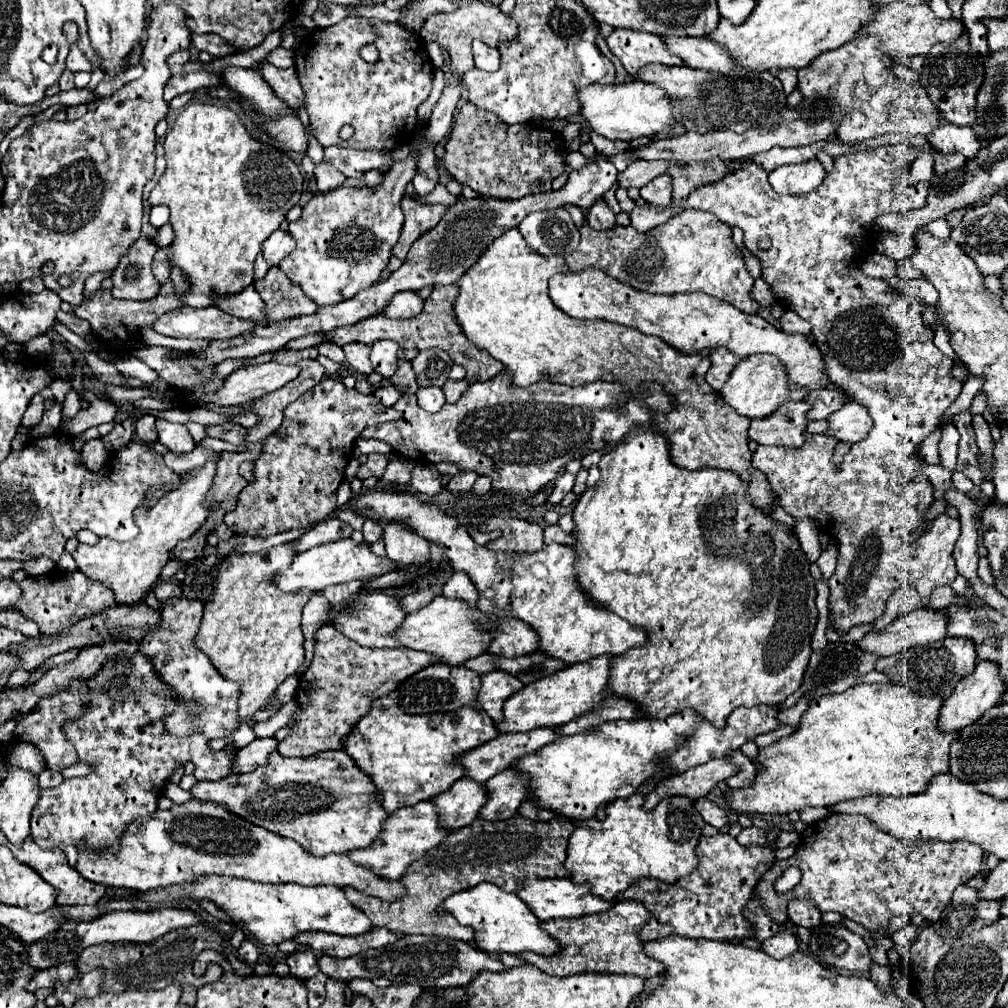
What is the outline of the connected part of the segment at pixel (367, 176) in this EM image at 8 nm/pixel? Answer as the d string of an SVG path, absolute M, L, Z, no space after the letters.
M378 169L367 170L363 176L361 176L361 184L365 186L365 188L377 188L381 182L383 182L383 172Z

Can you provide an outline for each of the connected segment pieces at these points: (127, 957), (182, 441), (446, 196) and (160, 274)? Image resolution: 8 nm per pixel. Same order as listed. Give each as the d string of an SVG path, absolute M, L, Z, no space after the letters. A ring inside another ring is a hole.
M205 924L191 926L191 928L179 928L171 930L159 940L153 940L151 944L131 944L131 942L107 942L89 946L81 952L77 966L79 972L91 972L93 968L105 968L105 980L103 990L107 992L121 992L121 990L161 990L169 986L171 982L179 982L183 986L183 1004L195 1004L195 990L201 986L201 980L193 976L191 964L199 950L221 948L221 934L211 930Z
M157 420L157 432L159 432L159 442L175 454L191 452L195 448L195 440L191 438L189 430L183 424L171 424L167 420Z
M437 184L435 192L431 192L427 198L421 198L421 196L417 196L417 194L415 194L415 198L421 200L421 202L431 202L431 204L437 204L437 202L441 202L441 204L455 204L455 202L459 200L459 196L449 194L449 192L443 188L443 184Z
M171 246L159 248L159 252L155 254L155 260L153 260L153 274L155 274L155 278L157 278L161 284L169 278L169 272L171 272L169 252L171 252Z

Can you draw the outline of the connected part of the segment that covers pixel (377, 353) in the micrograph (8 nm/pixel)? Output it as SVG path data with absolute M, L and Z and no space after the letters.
M377 340L371 348L371 364L375 372L391 378L397 372L397 350L399 344L395 344L393 340Z

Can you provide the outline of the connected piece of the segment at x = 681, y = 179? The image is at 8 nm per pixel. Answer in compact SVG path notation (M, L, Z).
M713 158L707 162L693 162L687 164L685 168L671 166L669 174L673 178L673 200L669 206L681 206L685 198L697 190L699 186L713 184L727 174L743 168L745 160L723 160L723 158Z

